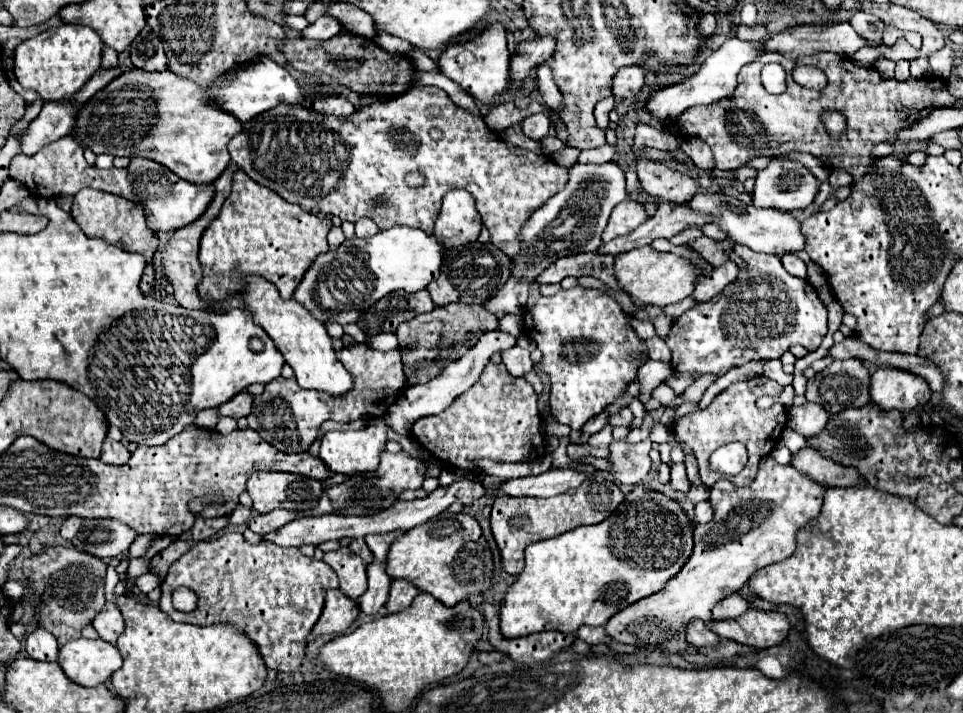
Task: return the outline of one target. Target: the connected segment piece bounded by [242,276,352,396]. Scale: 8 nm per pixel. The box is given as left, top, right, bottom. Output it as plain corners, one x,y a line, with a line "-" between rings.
246,276
246,286
242,294
244,294
246,308
254,316
254,324
262,326
266,334
274,340
286,364
292,366
300,388
324,390
332,396
342,396
352,388
352,376
338,362
336,352
332,348
332,338
328,336
324,324
318,322
302,304
298,304
294,298
290,300
280,298
278,288
260,276

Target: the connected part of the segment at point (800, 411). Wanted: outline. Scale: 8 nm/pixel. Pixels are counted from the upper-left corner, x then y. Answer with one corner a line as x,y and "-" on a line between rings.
804,402
800,408
788,408
788,416
788,426
804,438
822,432
828,422
828,412
814,402

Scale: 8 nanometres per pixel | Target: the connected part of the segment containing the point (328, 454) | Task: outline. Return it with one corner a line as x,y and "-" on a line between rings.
372,420
370,426
358,432
328,432
322,438
320,458
338,474
374,472
380,462
388,438
386,426
380,420

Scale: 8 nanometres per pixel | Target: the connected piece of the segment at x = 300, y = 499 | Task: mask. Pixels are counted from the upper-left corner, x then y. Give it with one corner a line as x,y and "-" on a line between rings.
256,472
248,480
248,494
254,510
268,514
276,508
284,510
312,510
322,496
322,482
286,474
286,472

